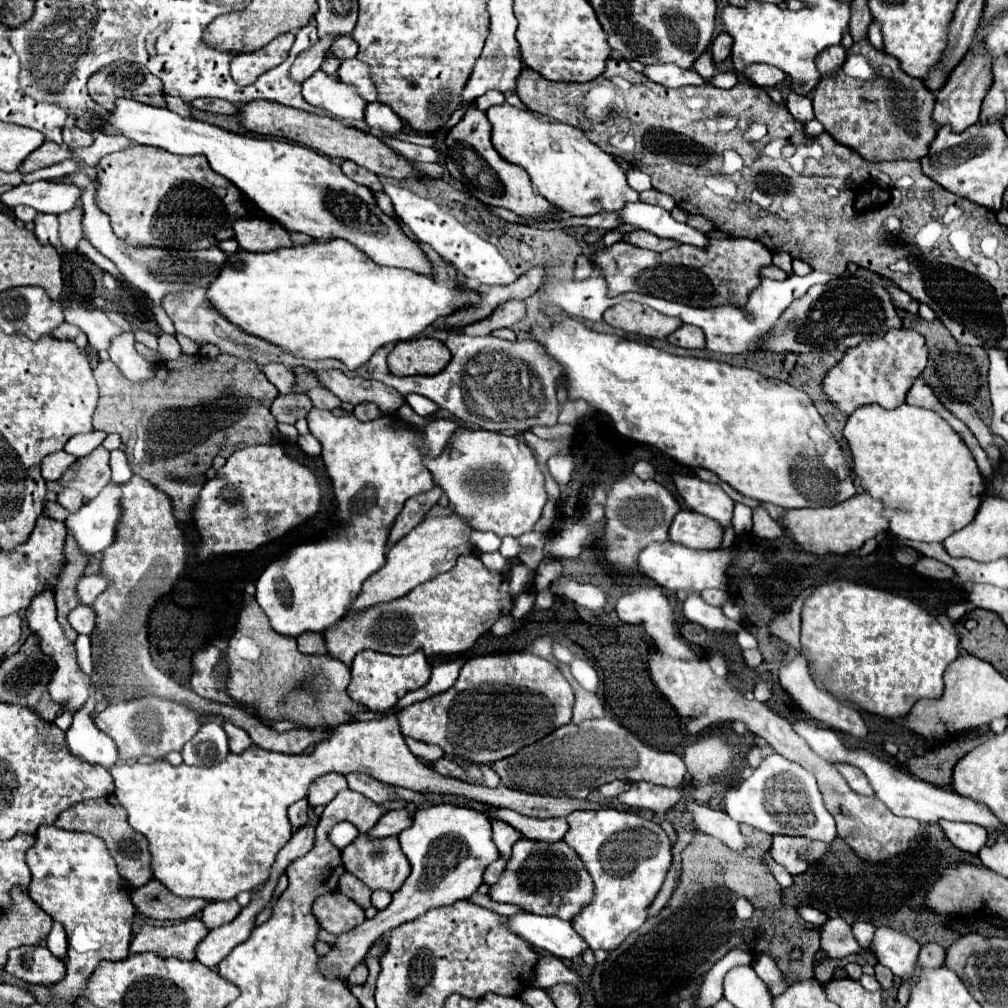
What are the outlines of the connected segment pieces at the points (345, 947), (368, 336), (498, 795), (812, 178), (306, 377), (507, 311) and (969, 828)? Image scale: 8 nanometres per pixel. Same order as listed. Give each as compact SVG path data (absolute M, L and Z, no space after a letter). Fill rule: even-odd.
M434 805L420 809L416 811L412 825L404 829L398 839L412 867L410 877L402 889L392 895L392 903L384 911L378 911L374 919L366 919L356 929L338 935L338 941L332 945L332 949L318 961L318 969L326 979L346 981L352 969L364 961L366 953L382 933L388 933L390 929L424 915L432 907L452 905L460 899L470 897L482 885L484 869L496 857L500 857L492 843L492 827L488 815L468 807Z
M344 239L312 241L270 253L250 253L240 249L226 259L224 269L208 289L208 299L220 309L220 313L224 313L224 317L228 317L228 321L246 333L276 343L296 357L340 359L348 369L362 367L376 349L388 343L414 339L436 319L448 317L460 307L480 303L476 291L468 291L460 285L450 287L446 279L414 273L410 269L380 267Z
M388 715L380 721L352 721L344 723L334 729L334 733L320 741L312 753L308 755L284 755L266 751L260 747L250 745L244 753L234 755L228 753L228 757L214 765L214 767L188 767L188 765L170 765L164 759L158 759L152 765L142 763L116 763L110 769L110 775L114 779L114 795L120 801L120 805L128 811L128 823L134 831L142 833L150 843L152 853L152 869L154 877L166 885L174 895L178 897L204 897L208 901L220 901L220 899L234 899L240 891L252 891L256 885L260 885L264 879L268 879L270 867L276 859L276 853L290 841L292 827L286 817L286 807L304 799L308 785L326 773L352 773L360 771L366 773L382 783L412 789L418 793L440 793L440 795L454 795L464 799L476 799L480 803L492 805L492 807L506 807L512 811L518 811L528 817L568 817L572 811L578 809L618 809L626 813L636 813L646 819L654 819L656 813L650 809L636 809L626 805L614 805L612 801L588 801L588 799L564 799L564 797L544 797L544 795L530 795L512 791L508 787L500 789L484 789L482 785L470 785L460 779L442 777L434 769L426 767L404 743L396 715Z
M612 57L606 61L604 73L590 83L556 83L540 77L540 73L534 69L524 67L518 75L516 95L530 111L586 131L586 135L598 147L610 155L624 157L632 163L632 167L648 173L652 177L654 189L672 195L678 201L678 207L686 209L689 214L706 217L716 230L722 229L732 237L756 239L774 253L786 251L792 255L792 259L806 261L814 271L842 275L846 263L856 263L858 267L882 273L882 277L892 279L918 303L932 301L932 297L928 297L928 289L924 289L924 271L918 269L918 265L912 265L910 275L890 269L890 263L908 259L904 257L904 247L910 247L908 239L914 239L914 229L922 229L922 221L926 223L926 231L930 231L930 241L916 239L916 245L926 247L938 239L942 233L942 223L950 225L960 217L958 207L948 207L948 211L956 209L956 215L952 215L948 223L944 217L942 221L926 221L928 215L936 211L936 203L948 203L952 199L960 203L960 199L926 177L918 161L872 163L864 161L856 151L836 143L828 133L822 133L821 137L814 139L806 137L804 123L792 119L788 109L780 109L768 97L768 93L756 85L740 81L728 91L716 89L708 83L700 87L688 85L668 89L650 81L644 73L636 73L628 61L618 61ZM588 113L606 115L604 119L598 119L596 127L592 127L592 115ZM610 113L616 113L616 119L608 119ZM704 147L716 156L710 157L710 161L713 164L715 162L712 173L720 174L720 196L714 195L704 185L704 175L698 171L708 159ZM741 167L752 169L756 187L751 187L751 191ZM868 167L888 174L893 183L892 196L904 197L900 209L904 209L906 215L900 213L899 218L902 225L908 225L908 231L902 229L900 233L890 233L884 227L868 229L868 225L860 219L854 223L852 215L844 215L840 201L828 197L824 191L826 188L841 190L849 179L854 183L860 179L868 180ZM914 185L918 199L916 203L912 201ZM804 203L808 203L808 207L804 207Z
M294 367L292 373L294 373L294 377L296 377L296 383L294 383L294 387L292 387L294 393L304 393L304 391L308 391L308 389L312 389L312 387L320 387L320 383L318 383L316 377L312 375L312 371L308 371L306 367Z
M510 299L510 301L502 303L502 305L498 305L494 309L494 313L490 317L486 317L484 321L480 321L476 325L470 325L468 329L458 329L458 333L466 333L466 335L490 335L494 329L502 329L502 327L512 329L524 317L526 317L526 303L518 301L518 299Z
M938 821L944 829L946 837L962 851L966 853L978 853L988 839L988 833L984 827L974 823L956 823L956 821Z

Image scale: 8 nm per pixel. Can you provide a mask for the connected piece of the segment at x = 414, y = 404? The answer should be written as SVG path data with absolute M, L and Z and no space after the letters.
M406 395L406 401L408 401L408 405L418 413L418 415L422 415L422 417L428 417L428 415L432 415L438 407L434 405L434 401L430 401L430 399L426 399L426 397L422 397L422 395Z

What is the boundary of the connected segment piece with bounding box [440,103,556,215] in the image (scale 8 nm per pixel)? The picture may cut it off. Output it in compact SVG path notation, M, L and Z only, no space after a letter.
M474 103L466 105L466 113L458 125L450 129L444 141L446 149L440 153L442 163L452 179L460 181L470 189L474 197L478 197L486 205L498 205L514 211L516 215L540 215L540 213L556 213L552 205L544 201L544 197L536 195L528 175L516 165L504 163L504 159L492 147L492 127L484 111L480 111Z

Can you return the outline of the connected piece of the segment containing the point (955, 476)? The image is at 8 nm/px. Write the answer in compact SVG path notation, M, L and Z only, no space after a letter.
M862 405L848 417L844 437L852 451L854 475L862 481L862 487L874 499L880 499L884 503L886 507L884 515L890 521L888 529L896 537L926 543L944 541L958 529L964 529L974 519L980 499L984 495L984 479L968 447L940 415L910 405L900 405L898 409L882 409L880 405Z

